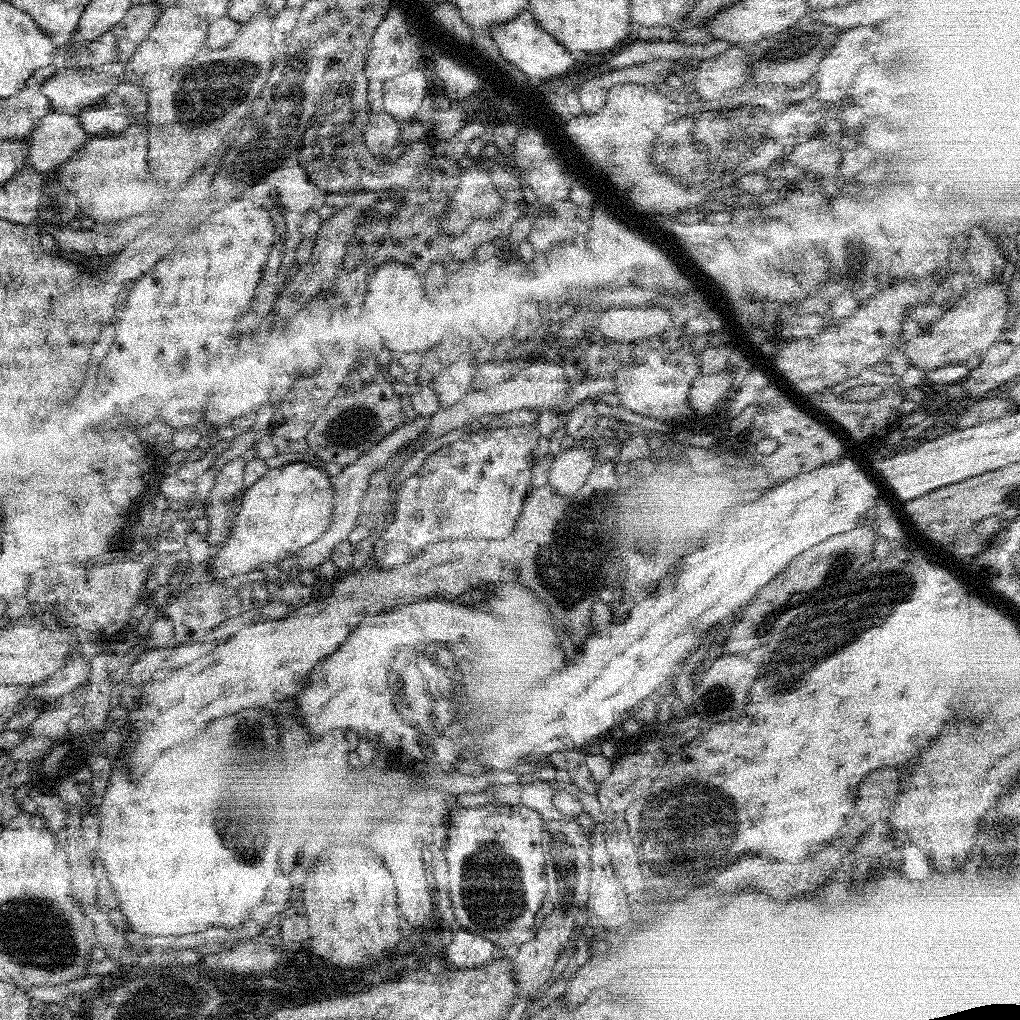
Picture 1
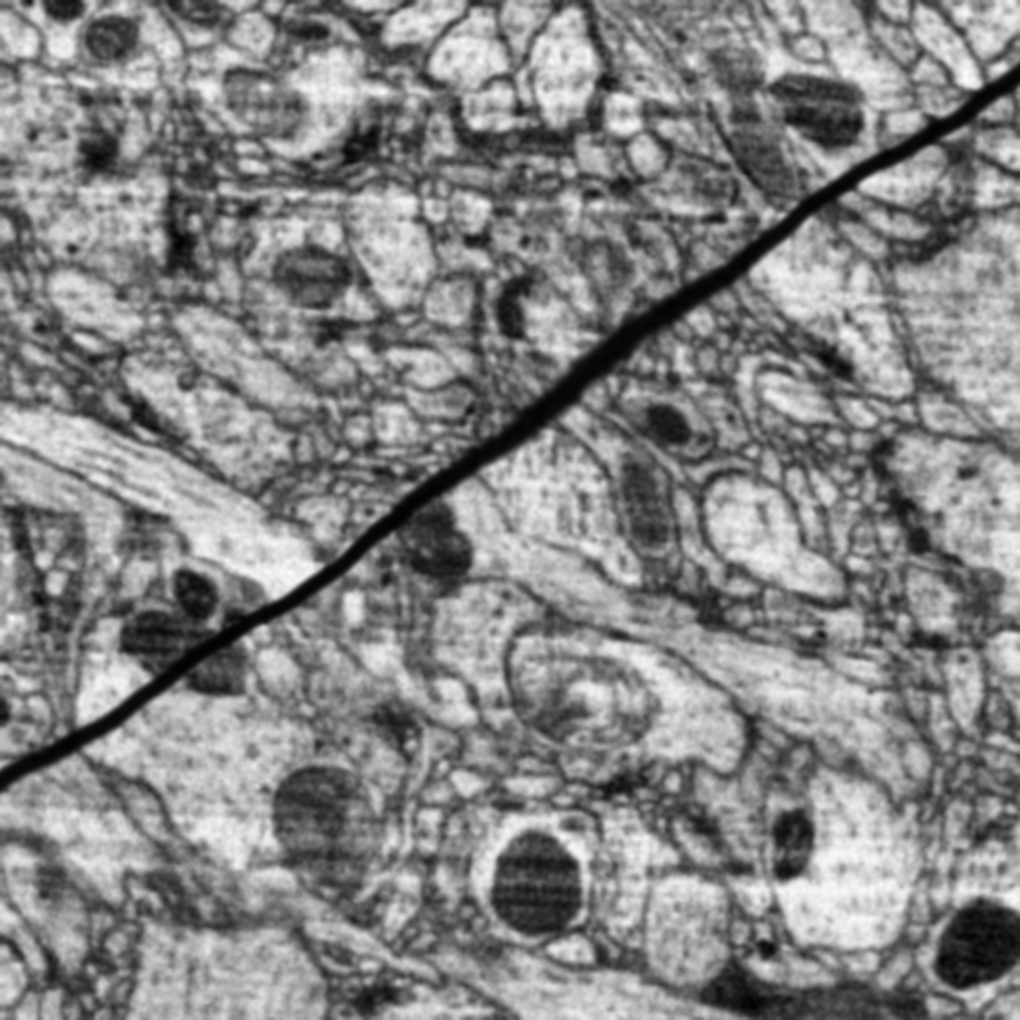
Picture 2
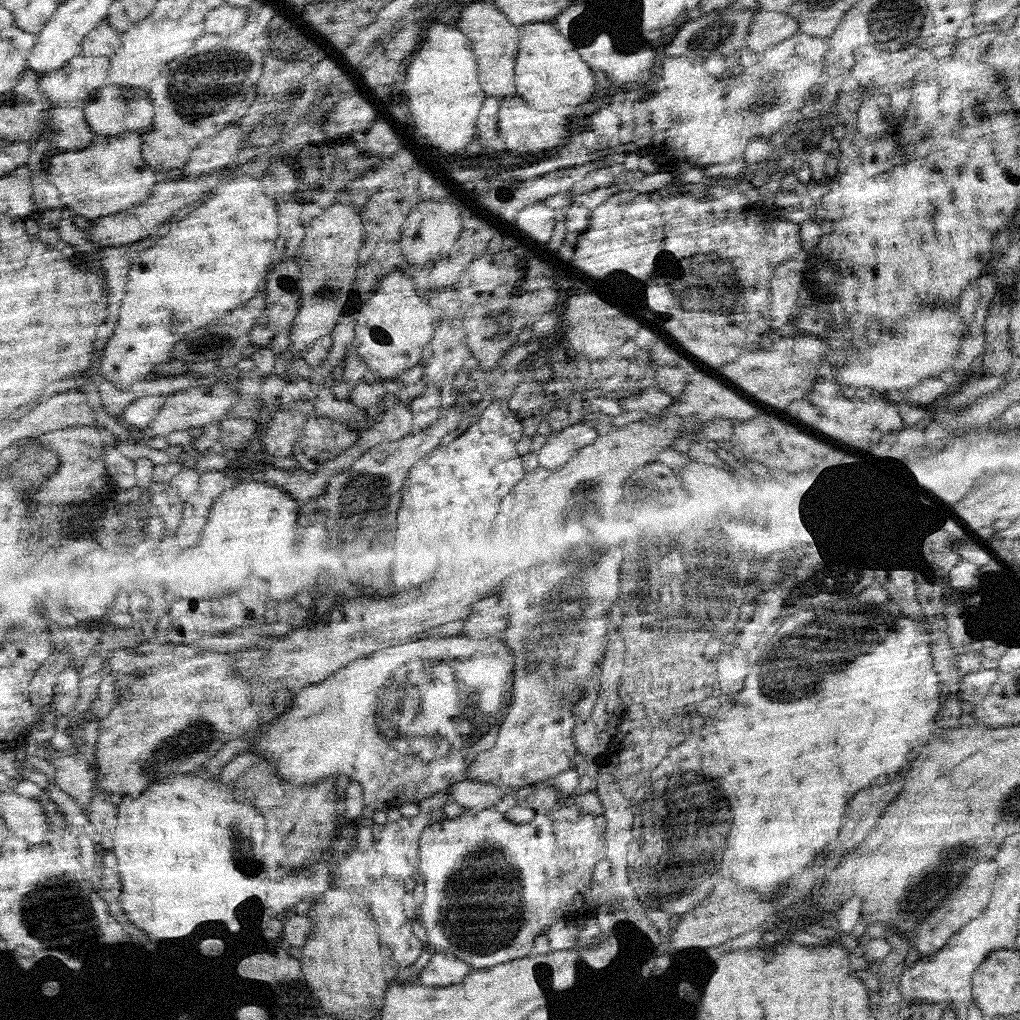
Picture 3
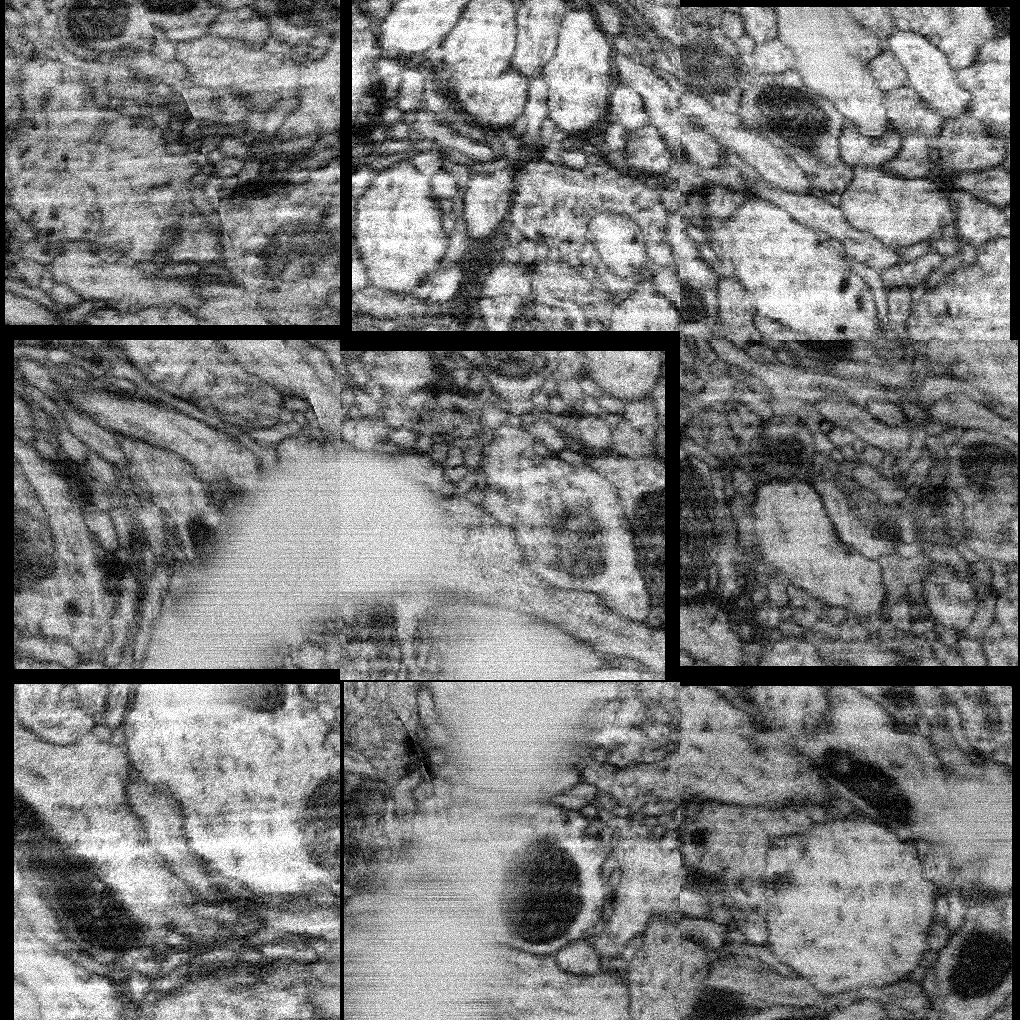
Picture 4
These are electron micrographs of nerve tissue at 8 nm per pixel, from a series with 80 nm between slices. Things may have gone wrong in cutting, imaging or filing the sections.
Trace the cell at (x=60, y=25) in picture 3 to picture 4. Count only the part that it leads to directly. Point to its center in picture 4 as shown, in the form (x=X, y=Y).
(x=927, y=74)

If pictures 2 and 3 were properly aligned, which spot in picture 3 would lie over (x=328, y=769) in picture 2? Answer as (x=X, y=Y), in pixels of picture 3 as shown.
(x=683, y=772)

